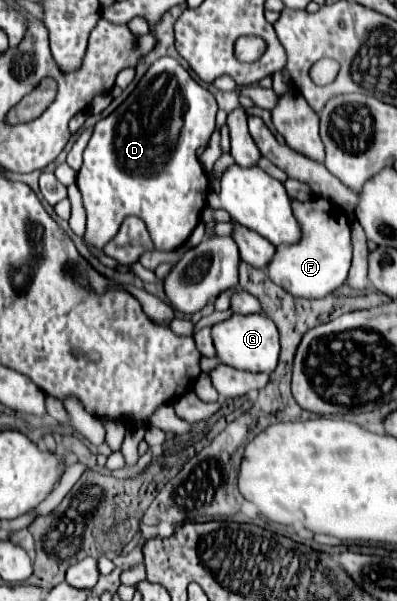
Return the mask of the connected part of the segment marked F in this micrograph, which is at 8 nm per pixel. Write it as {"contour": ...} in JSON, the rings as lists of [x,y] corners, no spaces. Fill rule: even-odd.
{"contour":[[[315,197],[307,203],[293,201],[293,209],[303,229],[303,241],[289,247],[277,247],[273,263],[269,263],[267,267],[269,277],[273,279],[273,283],[281,285],[285,291],[297,297],[319,299],[333,293],[347,279],[353,251],[349,219],[345,211],[341,211],[341,207],[321,197]]]}

